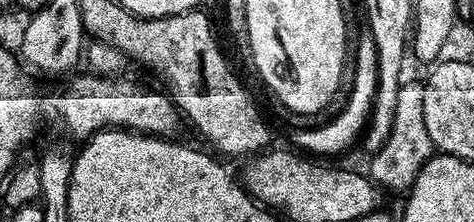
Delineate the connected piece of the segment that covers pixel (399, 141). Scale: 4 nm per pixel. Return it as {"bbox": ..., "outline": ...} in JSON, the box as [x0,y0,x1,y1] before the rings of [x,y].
{"bbox":[366,83,434,191],"outline":[[[405,83],[397,92],[395,119],[392,122],[392,132],[385,141],[384,148],[378,150],[369,159],[370,166],[366,168],[372,182],[385,191],[409,191],[414,185],[420,168],[430,157],[434,149],[428,128],[424,123],[423,85]]]}

